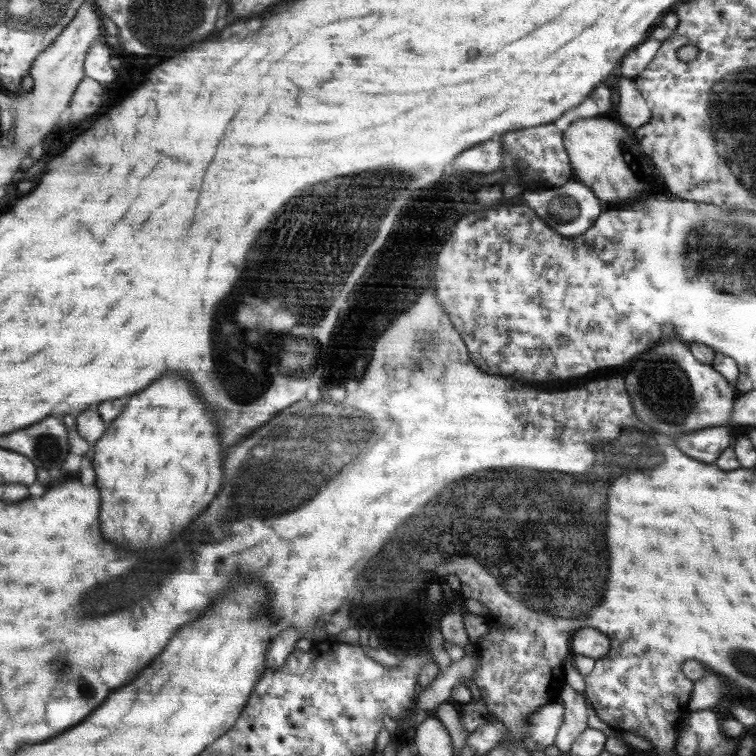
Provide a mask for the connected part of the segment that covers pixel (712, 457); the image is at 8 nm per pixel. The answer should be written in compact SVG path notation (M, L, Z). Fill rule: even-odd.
M704 428L704 430L694 430L678 438L680 450L684 454L692 454L692 458L700 462L716 462L716 458L730 446L730 434L726 428Z

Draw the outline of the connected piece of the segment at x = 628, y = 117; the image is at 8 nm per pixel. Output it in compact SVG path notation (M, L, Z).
M634 79L620 80L618 84L618 112L619 122L630 130L638 130L650 121L650 108L646 106L646 100L636 89Z

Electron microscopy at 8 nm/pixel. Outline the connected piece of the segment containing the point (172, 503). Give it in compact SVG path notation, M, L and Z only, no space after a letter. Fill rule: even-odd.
M176 376L160 378L144 394L130 398L124 414L94 449L92 461L104 498L102 530L124 550L172 544L208 508L222 484L222 448L214 414L188 382Z

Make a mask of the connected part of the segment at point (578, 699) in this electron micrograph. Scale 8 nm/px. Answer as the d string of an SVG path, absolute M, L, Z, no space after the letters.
M563 685L560 697L566 712L564 724L559 728L554 744L559 750L566 752L574 744L574 740L588 728L588 714L584 697L569 685Z

